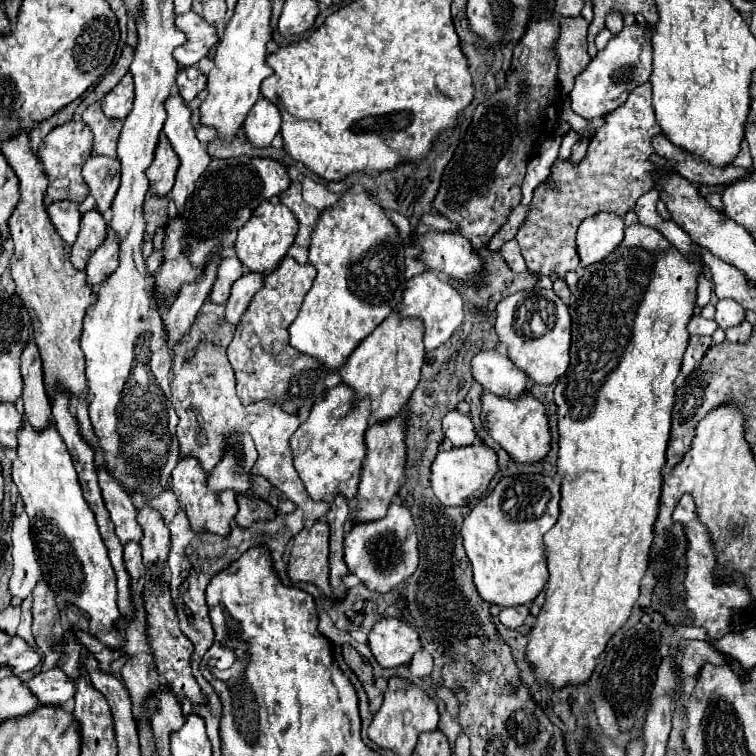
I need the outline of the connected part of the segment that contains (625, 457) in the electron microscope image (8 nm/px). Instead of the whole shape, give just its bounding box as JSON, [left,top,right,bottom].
[527,224,703,688]

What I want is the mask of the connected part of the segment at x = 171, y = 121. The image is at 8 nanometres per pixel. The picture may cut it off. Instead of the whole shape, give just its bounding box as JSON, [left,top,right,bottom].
[163,92,211,214]

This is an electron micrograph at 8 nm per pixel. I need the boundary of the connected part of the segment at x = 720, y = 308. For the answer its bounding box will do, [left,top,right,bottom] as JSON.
[715,300,745,328]

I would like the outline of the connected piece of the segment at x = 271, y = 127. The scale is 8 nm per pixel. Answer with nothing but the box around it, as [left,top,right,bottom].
[243,98,281,146]

